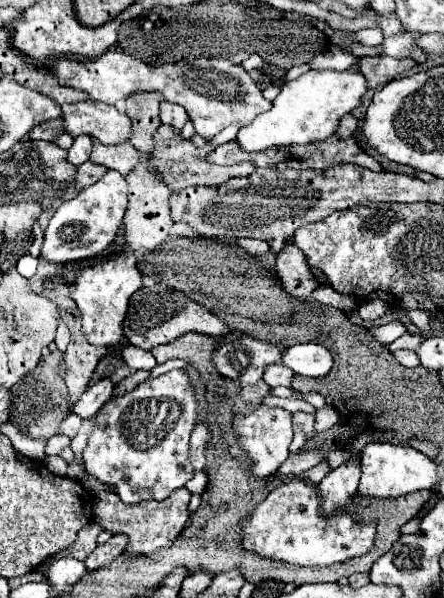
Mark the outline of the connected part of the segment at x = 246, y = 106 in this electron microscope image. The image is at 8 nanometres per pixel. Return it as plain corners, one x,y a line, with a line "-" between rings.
112,47
96,59
54,59
48,69
58,77
62,85
86,91
92,101
110,105
122,103
124,97
136,91
160,91
166,101
178,103
186,109
194,131
204,139
212,139
230,123
248,125
256,115
272,107
272,103
262,97
262,91
258,89
254,79
240,65
234,65
228,59
192,59
154,67
126,55
118,47

